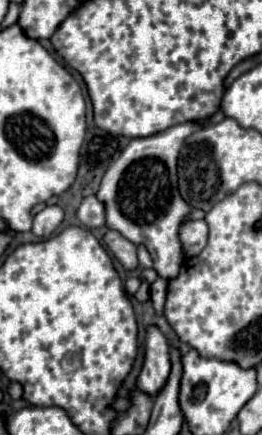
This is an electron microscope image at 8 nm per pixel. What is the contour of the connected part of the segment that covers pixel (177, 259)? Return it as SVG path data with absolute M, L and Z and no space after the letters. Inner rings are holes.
M181 123L181 125L173 125L151 137L131 139L129 145L123 149L121 157L105 171L99 191L97 191L99 201L103 201L105 209L107 209L107 227L119 231L125 239L133 241L135 245L143 243L153 259L153 269L165 281L173 279L179 273L179 267L183 261L179 227L191 213L191 207L183 201L183 197L177 191L177 155L179 155L179 149L181 149L185 137L189 137L191 133L195 133L201 127L203 125L199 125L199 123Z

